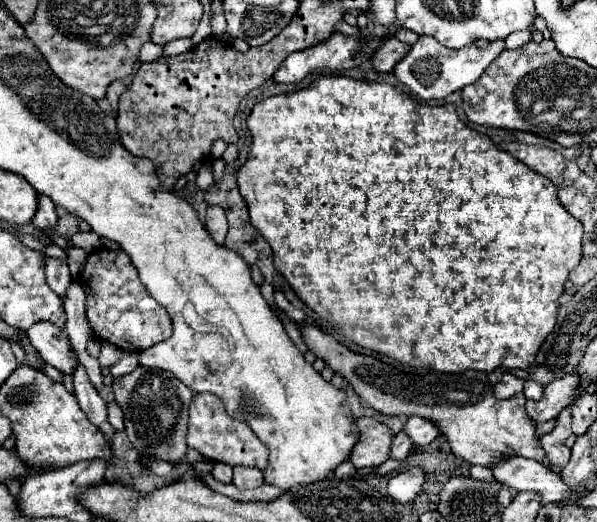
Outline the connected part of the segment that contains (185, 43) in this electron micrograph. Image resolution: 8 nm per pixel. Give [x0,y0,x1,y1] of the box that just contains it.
[163,38,193,56]

